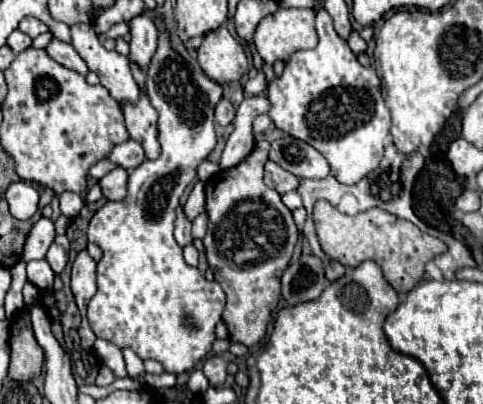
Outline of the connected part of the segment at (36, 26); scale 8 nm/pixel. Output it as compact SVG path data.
M24 17L22 21L20 21L20 25L18 25L18 29L22 31L22 33L26 33L26 35L30 35L32 39L36 39L40 33L44 33L44 31L48 31L48 25L44 25L40 19L36 19L36 17Z

